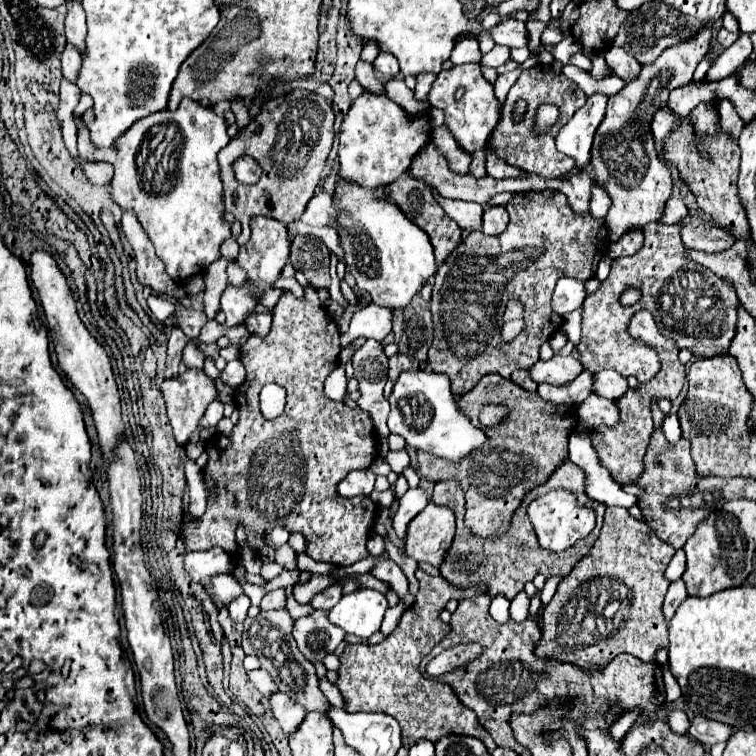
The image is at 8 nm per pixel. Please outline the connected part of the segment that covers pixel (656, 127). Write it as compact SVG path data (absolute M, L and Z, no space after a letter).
M662 109L662 111L656 111L654 117L652 117L652 137L654 141L662 141L670 135L672 127L676 125L676 115L672 115L668 109Z

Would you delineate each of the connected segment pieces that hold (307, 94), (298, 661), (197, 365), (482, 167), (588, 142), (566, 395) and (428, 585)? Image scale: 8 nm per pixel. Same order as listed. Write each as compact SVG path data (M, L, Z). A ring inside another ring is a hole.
M294 89L276 109L262 109L260 115L244 129L244 133L234 137L228 147L220 151L218 163L220 179L224 183L226 211L230 211L242 225L242 233L236 239L238 245L248 243L250 219L256 215L272 217L286 225L300 219L306 203L314 195L320 173L332 149L332 125L334 113L324 97L312 91ZM242 155L250 155L262 167L262 175L256 185L242 185L234 177L232 163Z
M272 609L272 611L260 611L254 619L244 621L244 635L242 635L242 649L248 655L256 655L262 663L262 669L266 669L272 679L276 681L278 689L298 703L304 703L306 711L320 711L322 715L328 715L328 701L318 689L318 677L314 665L300 653L294 637L292 637L292 619L288 611L284 609Z
M190 341L188 347L184 349L184 357L182 357L182 363L188 367L188 369L204 369L204 353Z
M476 151L476 155L472 155L470 173L472 173L474 177L486 175L486 157L484 157L484 151Z
M592 95L582 109L576 111L576 115L560 127L556 135L556 149L560 153L570 155L576 159L576 165L582 169L590 161L590 147L592 147L592 137L598 129L598 125L604 119L606 111L606 95Z
M582 371L568 387L552 387L548 383L538 383L538 395L550 403L580 405L592 393L592 385L594 385L594 373Z
M416 571L416 579L420 581L420 591L416 593L416 601L408 607L398 623L398 627L378 645L346 645L340 659L338 679L334 685L340 689L344 697L344 711L382 711L392 715L402 727L402 745L412 747L420 739L428 739L436 743L444 735L468 735L480 739L488 751L496 749L492 737L480 727L476 713L456 699L454 691L446 683L430 683L420 673L420 659L424 659L434 645L448 633L448 623L440 621L440 611L450 599L473 599L486 594L486 585L472 586L470 589L452 587L446 579L430 577L424 571Z

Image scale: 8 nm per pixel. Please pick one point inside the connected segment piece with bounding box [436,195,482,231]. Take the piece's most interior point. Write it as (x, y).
(468, 216)

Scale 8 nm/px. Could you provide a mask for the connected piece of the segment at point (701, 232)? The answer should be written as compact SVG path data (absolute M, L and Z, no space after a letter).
M702 215L688 217L688 221L682 223L680 237L688 249L698 249L706 253L726 251L734 243L734 237L730 233L722 231L718 225Z

